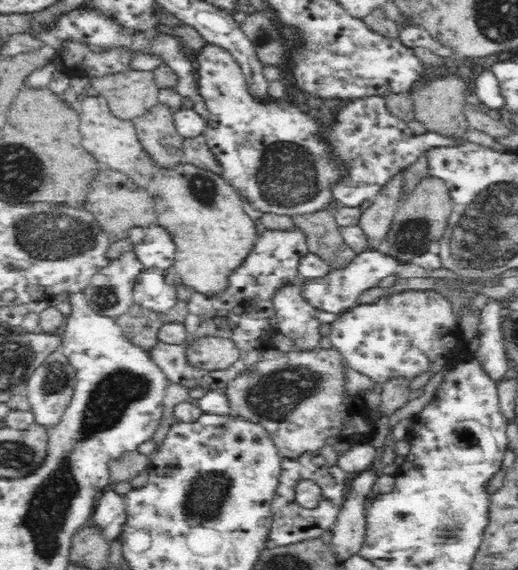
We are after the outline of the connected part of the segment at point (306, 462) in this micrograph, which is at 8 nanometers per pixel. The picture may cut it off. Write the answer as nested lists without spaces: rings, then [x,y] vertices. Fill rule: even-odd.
[[[305,452],[297,458],[284,458],[281,480],[272,503],[273,525],[270,533],[270,545],[287,546],[302,540],[320,537],[323,531],[331,529],[344,502],[348,474],[337,465],[329,467],[326,460],[317,452]],[[299,479],[315,481],[321,490],[321,501],[314,510],[305,510],[295,501],[294,489]]]

